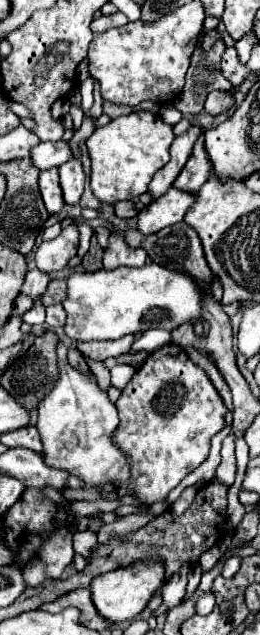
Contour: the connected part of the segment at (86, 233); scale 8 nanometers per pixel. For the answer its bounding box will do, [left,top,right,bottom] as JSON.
[76,221,94,257]

